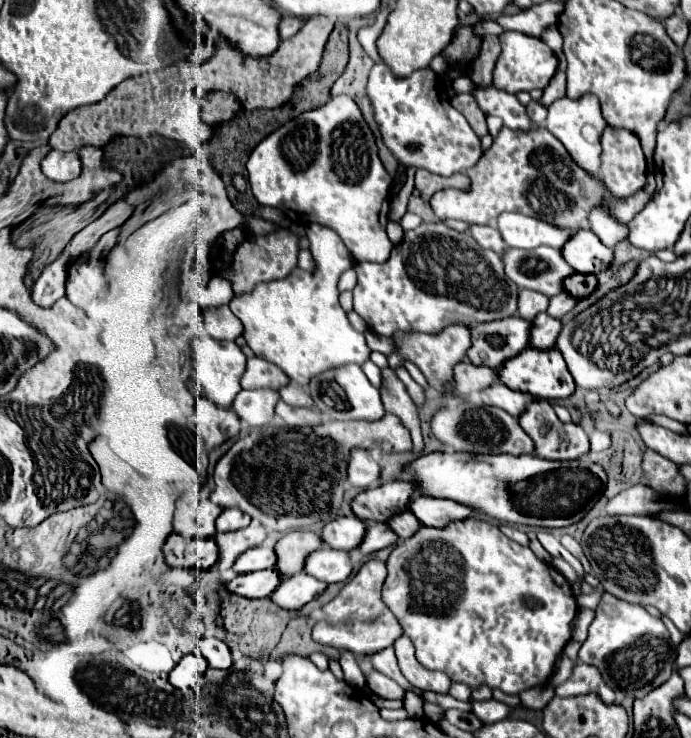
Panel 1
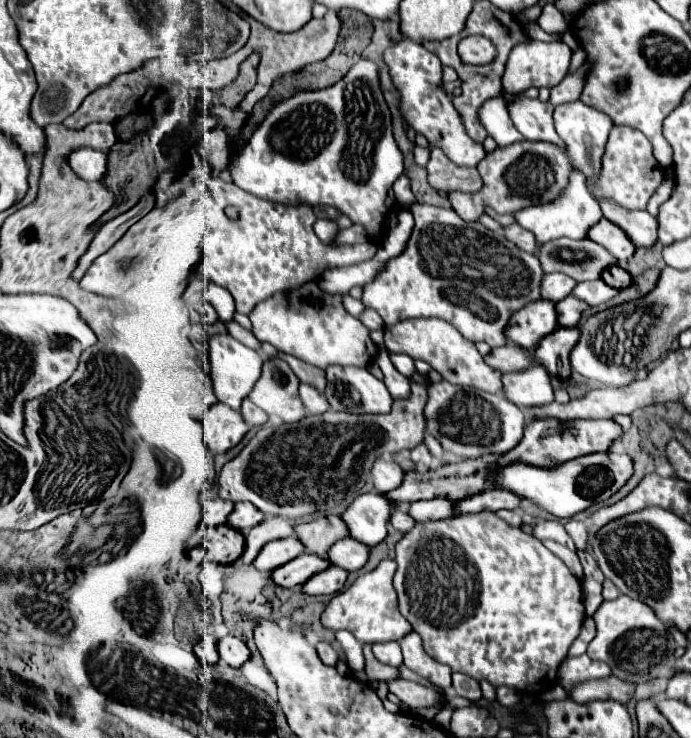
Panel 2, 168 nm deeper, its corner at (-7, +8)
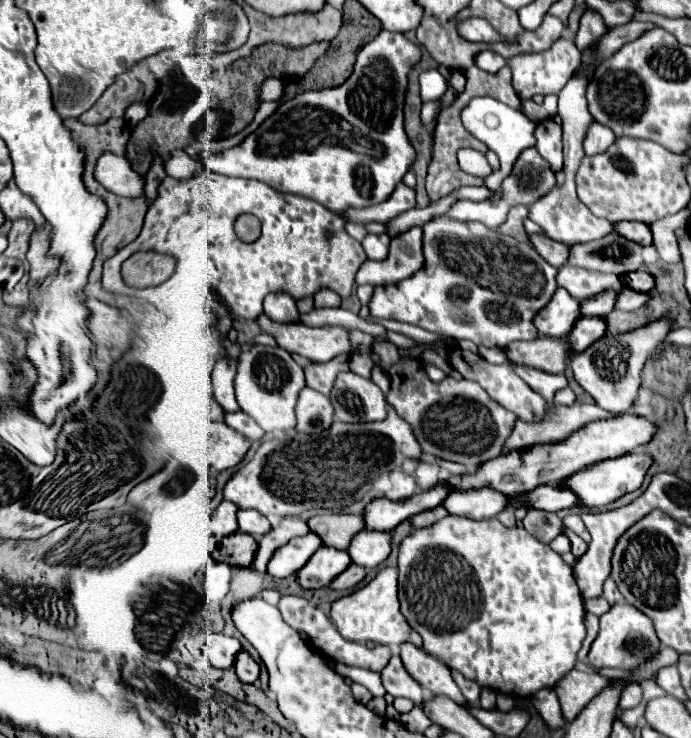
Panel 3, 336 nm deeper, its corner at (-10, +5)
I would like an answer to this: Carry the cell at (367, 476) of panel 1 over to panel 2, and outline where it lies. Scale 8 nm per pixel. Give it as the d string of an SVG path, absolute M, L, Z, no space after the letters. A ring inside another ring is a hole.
M383 459L375 461L371 473L375 479L375 489L383 495L397 489L403 483L403 475L405 475L405 471L395 461L383 461Z

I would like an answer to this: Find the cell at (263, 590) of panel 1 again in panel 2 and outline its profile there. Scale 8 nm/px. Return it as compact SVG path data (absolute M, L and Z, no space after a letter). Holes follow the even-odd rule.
M303 553L297 559L285 563L281 569L273 571L273 581L283 587L297 587L307 583L315 573L331 567L329 559L323 559L315 553Z

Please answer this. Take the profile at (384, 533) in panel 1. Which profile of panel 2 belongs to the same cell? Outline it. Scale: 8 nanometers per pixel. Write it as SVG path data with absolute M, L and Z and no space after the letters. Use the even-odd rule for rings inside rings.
M393 509L393 515L391 515L391 525L397 529L397 531L401 531L401 533L407 533L407 531L411 531L413 529L413 525L415 525L415 519L405 511L405 509Z

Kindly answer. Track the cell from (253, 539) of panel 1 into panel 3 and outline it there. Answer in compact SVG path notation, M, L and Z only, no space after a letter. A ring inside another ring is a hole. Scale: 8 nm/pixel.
M282 518L282 522L276 528L272 528L268 534L264 534L262 540L258 542L258 552L254 556L252 568L258 570L258 572L264 572L266 564L268 564L268 560L274 554L276 548L284 546L294 536L304 536L308 532L310 532L310 528L306 526L304 520L300 520L300 518Z

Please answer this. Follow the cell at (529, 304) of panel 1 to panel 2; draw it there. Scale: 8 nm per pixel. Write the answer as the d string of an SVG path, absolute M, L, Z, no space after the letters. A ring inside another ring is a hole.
M549 273L547 277L543 277L543 293L541 293L541 297L557 303L563 297L571 295L575 285L577 285L577 281L573 277L567 277L565 273Z

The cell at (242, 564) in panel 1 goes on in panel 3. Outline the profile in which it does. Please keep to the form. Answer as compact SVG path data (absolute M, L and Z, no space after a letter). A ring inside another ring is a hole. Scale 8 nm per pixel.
M308 532L302 538L294 538L290 540L290 544L284 544L282 548L278 548L278 552L274 552L274 560L270 560L266 572L274 578L296 574L320 546L322 540L314 532Z

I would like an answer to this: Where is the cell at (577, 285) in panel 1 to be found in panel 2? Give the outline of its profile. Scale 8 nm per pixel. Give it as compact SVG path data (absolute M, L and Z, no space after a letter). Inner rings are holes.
M615 265L613 269L607 269L603 275L601 275L601 279L607 283L607 285L611 285L611 287L615 287L615 289L625 289L625 287L629 287L631 285L631 275L623 269L623 267L619 267L619 265Z

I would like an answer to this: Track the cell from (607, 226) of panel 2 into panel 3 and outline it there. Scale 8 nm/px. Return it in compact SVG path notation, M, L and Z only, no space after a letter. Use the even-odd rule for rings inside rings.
M618 222L618 224L612 224L612 226L614 226L614 232L626 236L626 240L634 240L636 244L642 244L642 246L652 244L652 234L650 234L648 224L642 224L642 222Z

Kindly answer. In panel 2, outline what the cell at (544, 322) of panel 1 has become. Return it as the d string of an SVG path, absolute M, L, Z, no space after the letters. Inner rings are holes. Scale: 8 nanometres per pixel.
M565 297L563 301L557 301L557 309L559 309L559 325L561 327L571 327L571 325L577 325L583 311L587 309L589 305L585 301L577 301L577 297Z

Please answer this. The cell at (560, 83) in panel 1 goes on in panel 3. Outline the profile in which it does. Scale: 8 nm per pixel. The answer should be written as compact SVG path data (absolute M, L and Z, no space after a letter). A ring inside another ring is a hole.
M588 10L584 12L584 16L580 18L580 30L576 34L576 46L580 52L588 50L602 34L606 32L606 24L602 20L602 16L594 10Z

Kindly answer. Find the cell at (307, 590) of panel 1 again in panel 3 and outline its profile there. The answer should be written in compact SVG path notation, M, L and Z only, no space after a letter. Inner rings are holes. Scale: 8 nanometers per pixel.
M350 564L342 574L338 574L332 582L330 582L330 588L332 590L348 590L348 588L354 588L362 578L364 578L366 570L362 566L356 566L356 564Z

